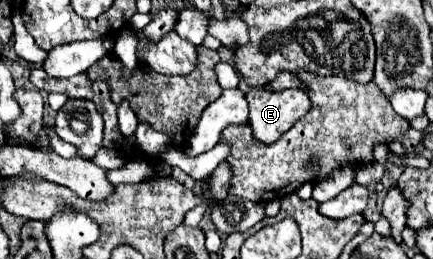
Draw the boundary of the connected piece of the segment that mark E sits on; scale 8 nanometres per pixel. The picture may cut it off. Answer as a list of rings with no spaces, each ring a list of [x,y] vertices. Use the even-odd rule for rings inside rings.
[[[254,87],[246,93],[246,101],[250,107],[248,125],[260,143],[276,141],[310,109],[308,95],[300,89],[268,93],[266,89]]]

